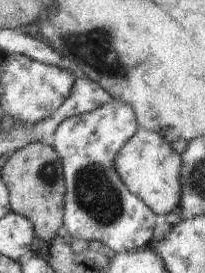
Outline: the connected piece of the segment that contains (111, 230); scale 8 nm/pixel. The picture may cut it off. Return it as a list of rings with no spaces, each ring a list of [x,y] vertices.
[[[113,99],[110,103],[90,113],[73,115],[61,121],[54,130],[52,147],[62,160],[64,183],[63,222],[69,234],[77,240],[97,240],[109,246],[113,252],[124,253],[147,246],[154,238],[154,228],[160,219],[138,196],[135,196],[117,174],[114,158],[121,147],[141,128],[134,110],[127,103]]]

